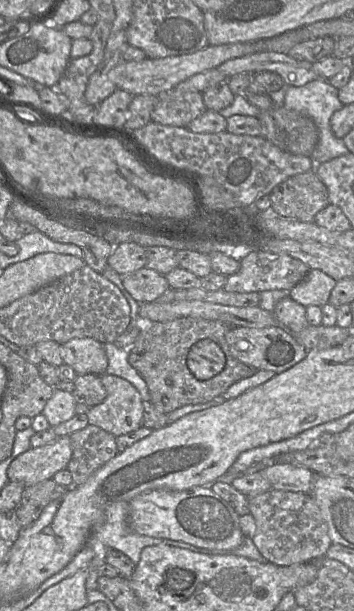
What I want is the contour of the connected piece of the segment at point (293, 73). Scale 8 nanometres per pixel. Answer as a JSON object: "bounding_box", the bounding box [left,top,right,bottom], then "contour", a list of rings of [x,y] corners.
{"bounding_box":[216,52,318,86],"contour":[[[259,52],[230,59],[216,68],[227,77],[239,73],[270,71],[277,73],[287,86],[303,86],[318,78],[313,63],[291,58],[285,53]]]}

